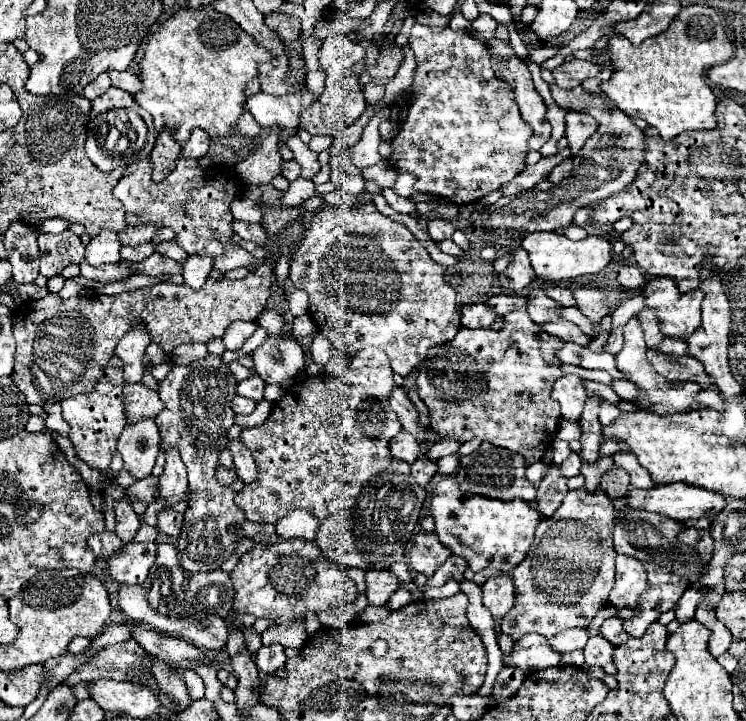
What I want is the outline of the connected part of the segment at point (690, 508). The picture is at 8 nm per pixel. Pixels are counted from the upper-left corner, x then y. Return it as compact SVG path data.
M662 484L658 496L646 500L644 510L672 520L692 520L702 518L706 510L720 512L724 506L726 500L710 490L694 488L690 484Z

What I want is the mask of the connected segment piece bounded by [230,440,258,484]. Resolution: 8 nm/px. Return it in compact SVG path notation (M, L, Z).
M236 440L232 446L230 446L230 452L232 452L232 458L234 458L234 468L240 476L240 480L244 484L252 484L256 478L258 478L258 470L256 470L256 464L252 460L252 454L246 450L246 446L242 446L240 440Z

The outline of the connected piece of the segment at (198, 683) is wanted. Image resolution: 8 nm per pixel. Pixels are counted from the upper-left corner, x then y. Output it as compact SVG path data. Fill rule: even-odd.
M178 670L178 676L186 682L186 688L188 688L192 700L204 698L204 684L202 684L202 678L200 678L194 670Z

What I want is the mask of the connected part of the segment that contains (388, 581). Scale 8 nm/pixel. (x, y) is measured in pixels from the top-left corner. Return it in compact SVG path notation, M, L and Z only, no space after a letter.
M368 570L366 572L366 596L374 606L382 606L400 588L400 580L390 570Z

